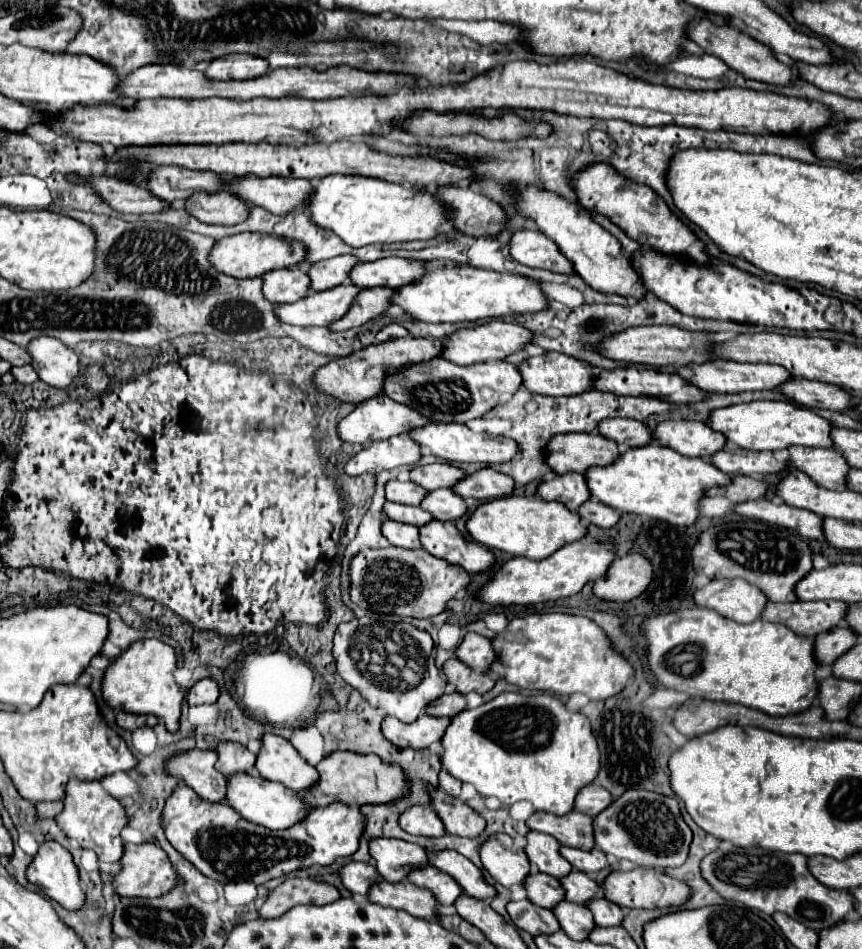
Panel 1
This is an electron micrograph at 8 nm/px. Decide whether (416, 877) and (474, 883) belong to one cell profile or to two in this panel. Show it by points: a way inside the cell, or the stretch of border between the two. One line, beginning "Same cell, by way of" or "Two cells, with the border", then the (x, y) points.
Two cells, with the border (433, 865), (438, 867), (438, 870), (442, 870), (442, 872), (452, 876), (462, 886), (464, 893)

